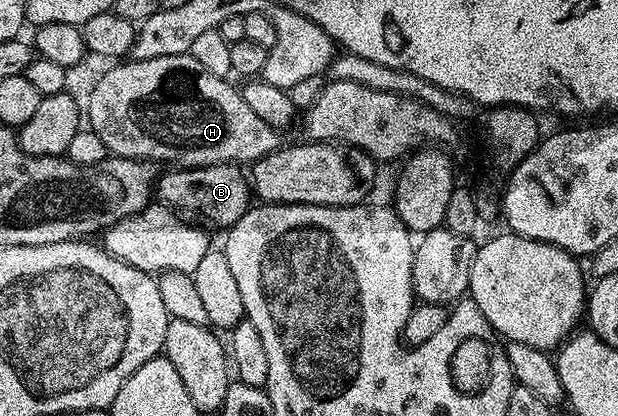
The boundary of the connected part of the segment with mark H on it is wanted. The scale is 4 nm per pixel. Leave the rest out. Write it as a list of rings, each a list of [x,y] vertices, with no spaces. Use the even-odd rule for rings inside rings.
[[[171,50],[166,54],[157,54],[153,58],[145,58],[144,60],[128,59],[126,62],[115,62],[110,65],[111,68],[95,85],[91,88],[91,97],[88,98],[87,104],[85,100],[85,116],[91,119],[89,124],[90,131],[97,134],[97,138],[101,138],[101,142],[105,142],[108,153],[112,157],[122,158],[125,160],[146,160],[148,162],[158,162],[163,166],[178,166],[180,169],[185,168],[204,168],[210,164],[230,164],[232,162],[254,162],[260,160],[262,156],[268,156],[270,152],[280,147],[280,133],[276,129],[270,128],[265,122],[261,122],[261,118],[257,118],[257,114],[253,114],[253,110],[249,110],[249,106],[245,106],[245,98],[242,91],[238,87],[234,88],[230,83],[230,79],[218,76],[217,74],[209,74],[209,70],[205,70],[205,66],[201,66],[201,62],[197,62],[197,58],[193,58],[186,51]]]

